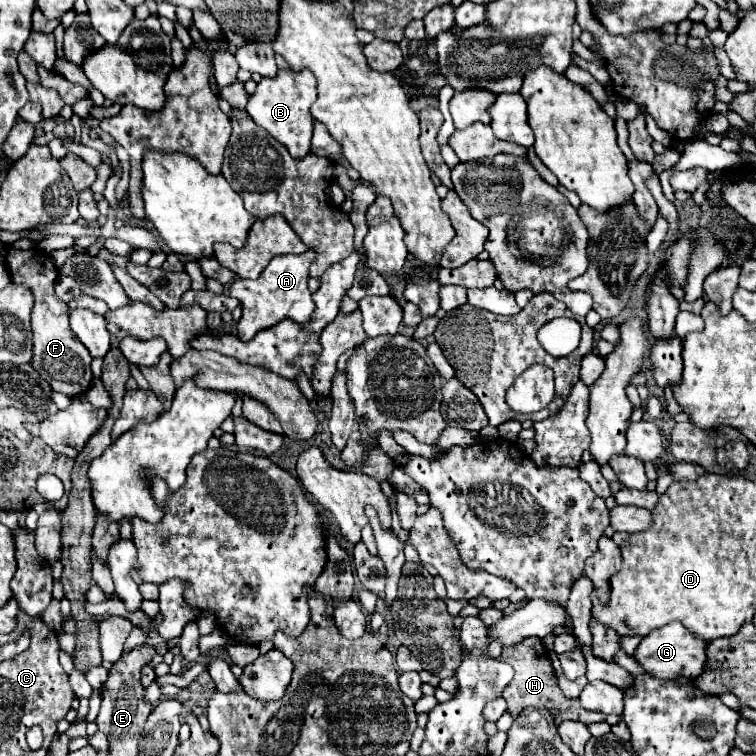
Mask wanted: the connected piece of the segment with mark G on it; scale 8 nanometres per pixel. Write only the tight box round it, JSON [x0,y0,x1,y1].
[634,623,706,679]

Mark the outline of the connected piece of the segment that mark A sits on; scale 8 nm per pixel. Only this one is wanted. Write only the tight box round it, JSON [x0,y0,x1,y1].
[228,249,316,341]

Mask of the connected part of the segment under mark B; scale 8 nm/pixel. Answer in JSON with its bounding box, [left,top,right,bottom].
[246,71,316,159]

